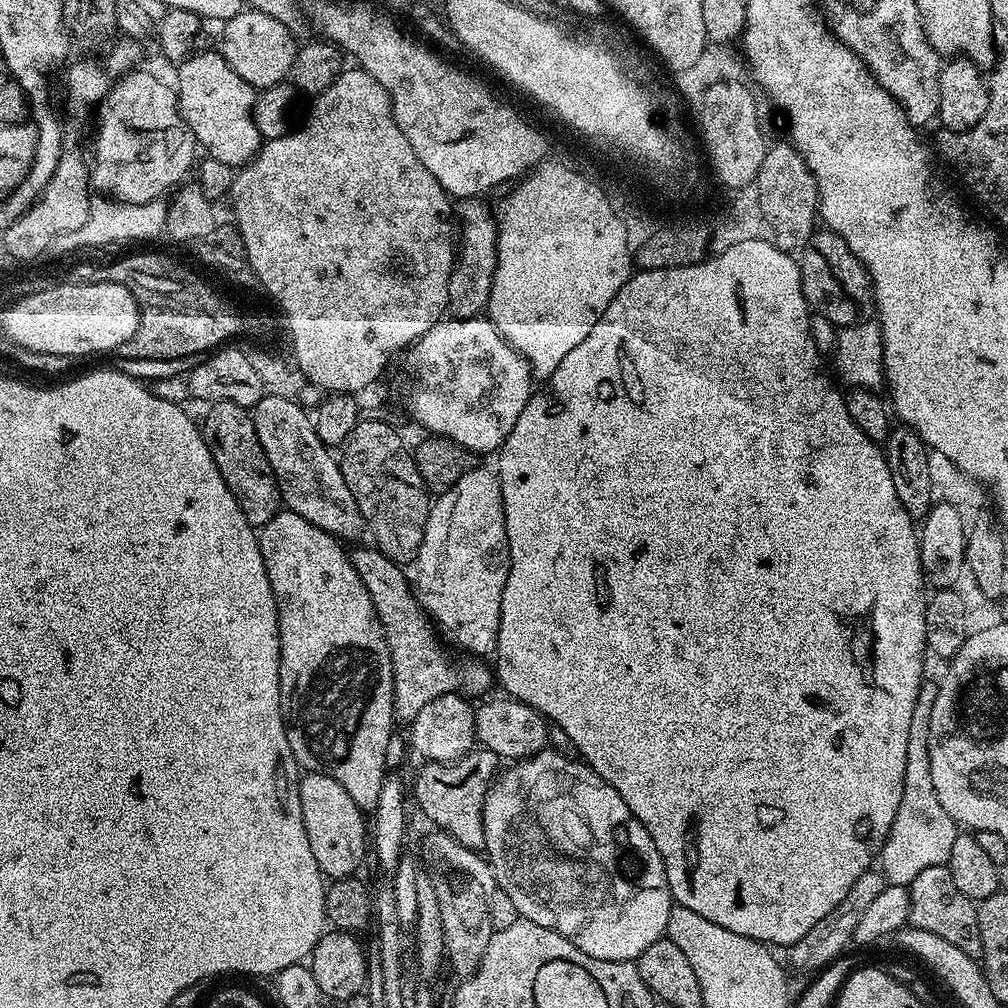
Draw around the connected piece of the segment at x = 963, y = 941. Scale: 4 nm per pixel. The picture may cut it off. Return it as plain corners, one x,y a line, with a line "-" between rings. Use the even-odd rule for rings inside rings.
939,864
930,866
930,870
922,870
912,884
907,885
910,894
910,924
913,928
921,928
930,934
938,934
938,938
946,938
953,946
958,946
965,954
979,957
982,950
982,934
978,934
977,901
966,898
962,890
954,883
947,866

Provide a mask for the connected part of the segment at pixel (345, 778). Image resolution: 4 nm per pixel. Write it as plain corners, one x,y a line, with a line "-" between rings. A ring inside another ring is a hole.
289,510
276,512
274,518
270,518
270,522
266,522
259,529
258,539
262,562
266,566
266,574
274,590
280,623
280,708
284,711
284,725
286,738
290,742
290,750
294,754
297,765
304,772
321,772
334,778
334,782
338,782
338,786
342,786
342,790
346,790
346,794
354,798
361,812
372,814
386,777
384,767
388,764
388,747
392,744
392,724
394,725
394,670
390,662
388,643
384,637
384,628
379,618
376,617
374,602
370,594
366,594
366,586
362,578
358,578
358,570
354,570
352,557
346,551
345,545
326,530
311,525
298,514

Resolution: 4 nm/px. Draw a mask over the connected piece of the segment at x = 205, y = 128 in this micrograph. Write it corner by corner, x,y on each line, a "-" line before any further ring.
219,51
197,52
189,55
188,59
179,65
180,73
174,79
176,89
176,99
180,102
180,113
190,126
194,134
197,145
207,155
218,158
218,162
226,162
231,168
239,169
248,163
260,150
262,137
256,128
256,123
252,117
252,107
256,105
258,95
257,89
250,87
226,62
226,58
221,56

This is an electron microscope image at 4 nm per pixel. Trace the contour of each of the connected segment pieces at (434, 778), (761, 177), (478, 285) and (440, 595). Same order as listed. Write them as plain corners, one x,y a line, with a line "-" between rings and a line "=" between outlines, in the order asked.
483,746
467,752
465,756
451,762
428,762
424,769
416,776
416,804
424,811
428,820
433,820
435,827
441,832
450,835
462,846
467,848
483,849
484,846
484,799
491,788
494,777
497,775
498,757
489,748
=
791,142
773,143
762,158
762,170
758,170
755,184
761,199
762,212
776,247
790,253
803,249
818,228
820,195
816,189
814,174
810,166
806,166
796,145
=
464,198
454,208
459,224
458,259
453,263
450,274
448,312
459,321
481,315
487,309
490,298
490,286
496,269
496,216
484,202
480,198
=
474,466
466,474
462,474
462,478
458,478
458,482
450,486
450,490
439,493
431,501
420,553
415,558
414,568
414,584
418,589
418,599
429,617
441,629
444,627
468,651
465,653
476,658
491,657
498,642
502,590
506,590
506,578
510,574
506,514
502,502
500,477
493,469
491,472
488,468

